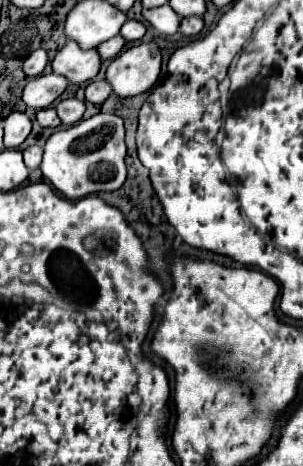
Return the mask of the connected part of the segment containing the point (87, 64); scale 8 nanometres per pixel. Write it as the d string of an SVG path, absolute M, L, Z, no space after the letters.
M68 41L54 57L52 71L64 75L70 83L84 83L96 77L100 71L102 59L98 57L96 49L82 51L74 41Z

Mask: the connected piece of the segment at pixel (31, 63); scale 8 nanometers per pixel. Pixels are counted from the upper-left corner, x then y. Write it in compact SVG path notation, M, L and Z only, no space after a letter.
M38 49L38 51L34 51L34 53L24 61L24 73L26 73L28 77L38 77L38 75L42 75L46 63L48 63L46 51L44 51L44 49Z

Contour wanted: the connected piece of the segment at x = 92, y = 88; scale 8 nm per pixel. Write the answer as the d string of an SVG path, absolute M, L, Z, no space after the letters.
M94 79L86 87L86 101L100 105L110 97L110 93L112 93L112 87L108 83L104 83L104 79Z

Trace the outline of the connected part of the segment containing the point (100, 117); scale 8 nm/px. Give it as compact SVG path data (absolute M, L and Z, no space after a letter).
M98 113L78 121L68 129L56 131L44 145L42 175L68 199L82 199L90 193L116 191L126 179L124 119L112 113Z

